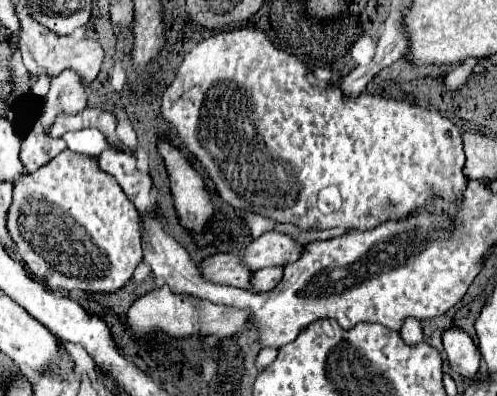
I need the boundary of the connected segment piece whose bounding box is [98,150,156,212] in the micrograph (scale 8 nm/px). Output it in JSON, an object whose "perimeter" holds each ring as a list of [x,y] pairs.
{"perimeter":[[[106,150],[98,156],[98,166],[100,170],[118,180],[124,194],[128,194],[128,198],[134,202],[134,206],[138,206],[138,210],[144,212],[146,208],[156,204],[154,196],[150,196],[150,190],[154,188],[152,178],[148,176],[148,172],[140,172],[136,168],[134,154],[130,156],[128,152]]]}

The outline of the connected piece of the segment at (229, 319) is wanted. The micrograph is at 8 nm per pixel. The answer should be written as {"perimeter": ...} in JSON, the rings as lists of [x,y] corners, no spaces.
{"perimeter":[[[162,286],[160,290],[140,296],[132,304],[132,308],[128,310],[128,324],[134,328],[138,336],[144,336],[146,332],[160,328],[162,332],[168,332],[170,336],[176,336],[176,338],[186,338],[192,332],[200,332],[204,336],[212,334],[218,338],[230,338],[230,336],[238,336],[240,332],[248,328],[250,312],[234,308],[234,306],[218,306],[188,294],[174,294],[170,292],[170,288]]]}

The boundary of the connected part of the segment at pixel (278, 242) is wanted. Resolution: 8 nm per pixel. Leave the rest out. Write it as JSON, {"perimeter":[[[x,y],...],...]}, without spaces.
{"perimeter":[[[272,230],[246,246],[242,262],[254,272],[266,266],[284,266],[288,262],[296,262],[298,256],[302,256],[302,248],[306,248],[306,244],[296,242],[284,232]]]}

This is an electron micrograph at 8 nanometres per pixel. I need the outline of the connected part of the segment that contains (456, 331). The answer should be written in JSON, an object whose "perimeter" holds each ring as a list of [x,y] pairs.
{"perimeter":[[[450,326],[442,330],[442,346],[448,354],[448,362],[454,372],[464,378],[476,378],[480,366],[480,352],[462,328]]]}

